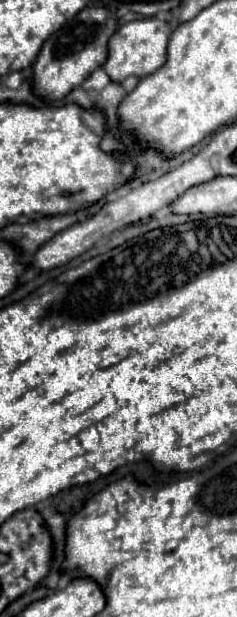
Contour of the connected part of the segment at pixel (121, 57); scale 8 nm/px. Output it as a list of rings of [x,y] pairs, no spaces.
[[[145,17],[131,23],[125,23],[117,29],[117,33],[109,41],[109,57],[105,61],[105,69],[113,81],[125,81],[129,75],[145,77],[153,71],[157,71],[167,61],[167,45],[171,37],[171,23],[167,19],[159,17]]]

